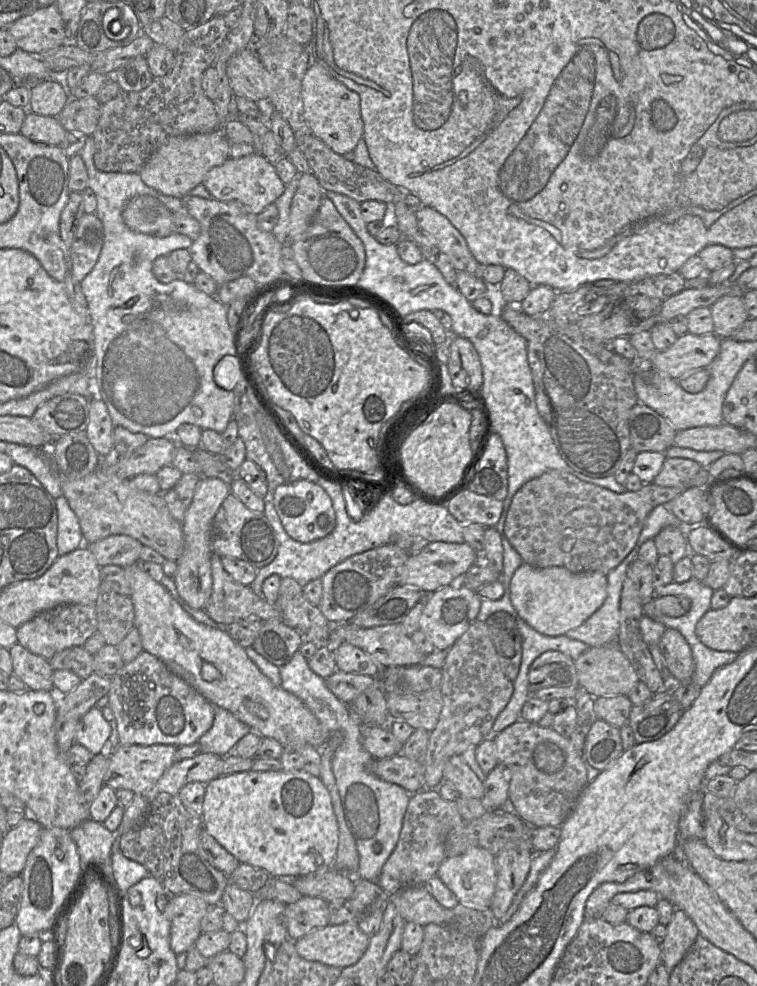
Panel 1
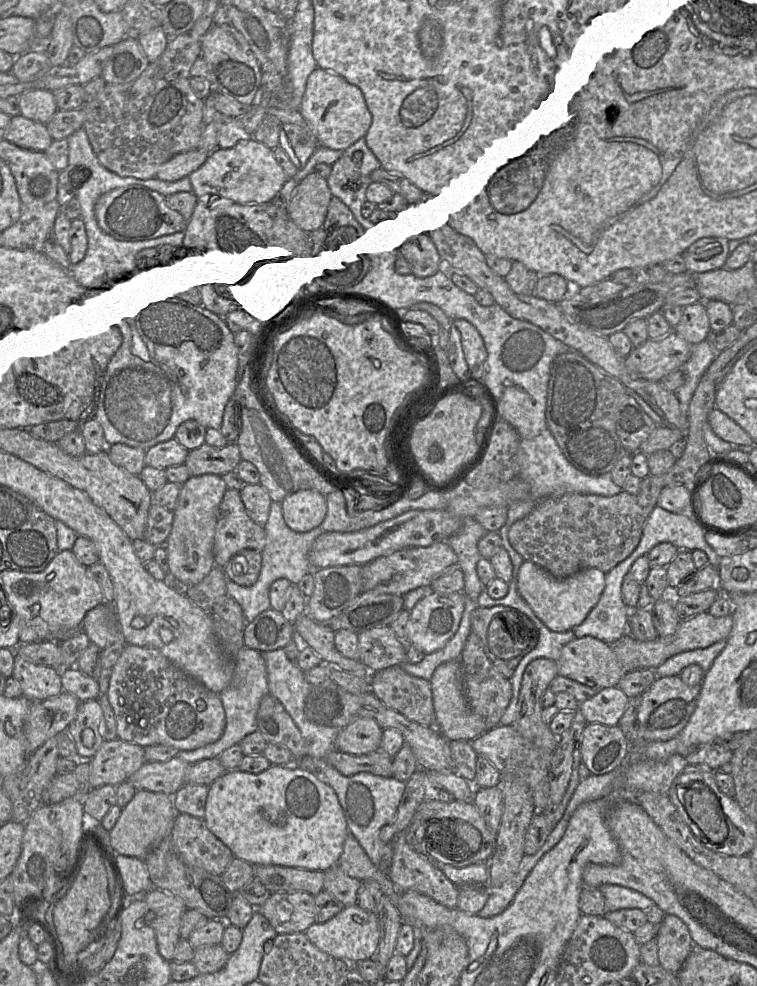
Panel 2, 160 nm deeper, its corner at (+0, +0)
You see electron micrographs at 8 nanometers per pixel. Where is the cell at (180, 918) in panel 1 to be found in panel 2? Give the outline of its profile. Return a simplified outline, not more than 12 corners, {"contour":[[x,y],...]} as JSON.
{"contour":[[157,888],[142,897],[154,914],[160,955],[174,961],[187,907]]}

